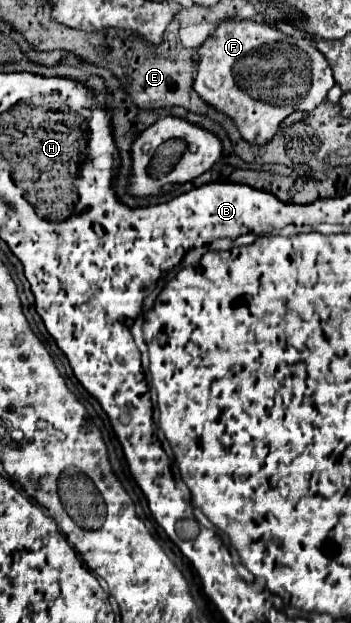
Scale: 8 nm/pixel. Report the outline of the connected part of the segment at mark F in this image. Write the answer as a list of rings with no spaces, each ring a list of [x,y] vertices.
[[[223,20],[217,30],[199,46],[197,54],[199,58],[193,90],[205,104],[229,116],[245,142],[257,146],[267,144],[277,134],[277,128],[289,114],[297,110],[309,112],[317,108],[335,84],[329,62],[307,38],[303,38],[301,34],[285,34],[269,24],[257,24],[251,20]]]

